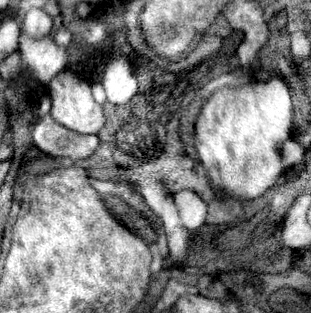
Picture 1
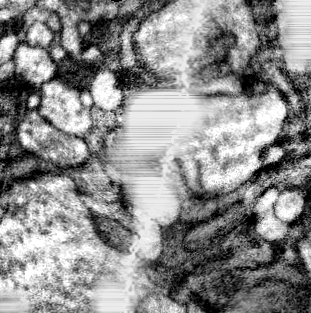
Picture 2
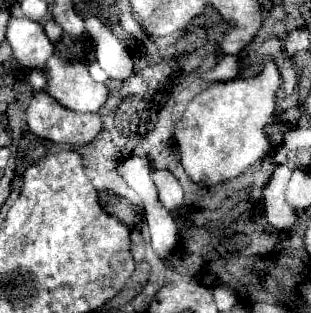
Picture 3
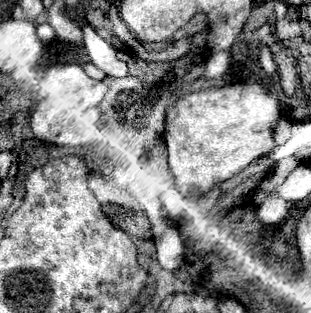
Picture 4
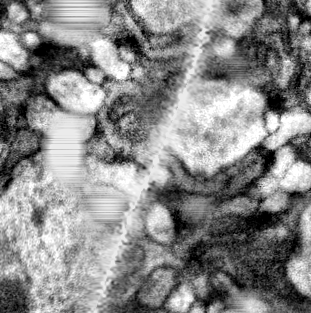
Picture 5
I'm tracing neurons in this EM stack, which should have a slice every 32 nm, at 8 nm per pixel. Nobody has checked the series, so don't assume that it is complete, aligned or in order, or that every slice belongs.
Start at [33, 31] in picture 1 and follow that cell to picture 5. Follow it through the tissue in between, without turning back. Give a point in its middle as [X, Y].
[15, 11]

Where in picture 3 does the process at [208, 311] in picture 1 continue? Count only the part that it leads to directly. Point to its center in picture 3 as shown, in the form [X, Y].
[176, 298]

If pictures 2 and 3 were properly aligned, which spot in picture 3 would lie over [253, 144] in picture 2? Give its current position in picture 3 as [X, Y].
[250, 124]

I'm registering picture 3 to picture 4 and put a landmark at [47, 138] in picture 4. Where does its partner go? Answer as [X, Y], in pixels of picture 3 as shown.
[42, 133]

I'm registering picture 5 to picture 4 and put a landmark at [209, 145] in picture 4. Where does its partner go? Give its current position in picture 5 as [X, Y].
[214, 131]

